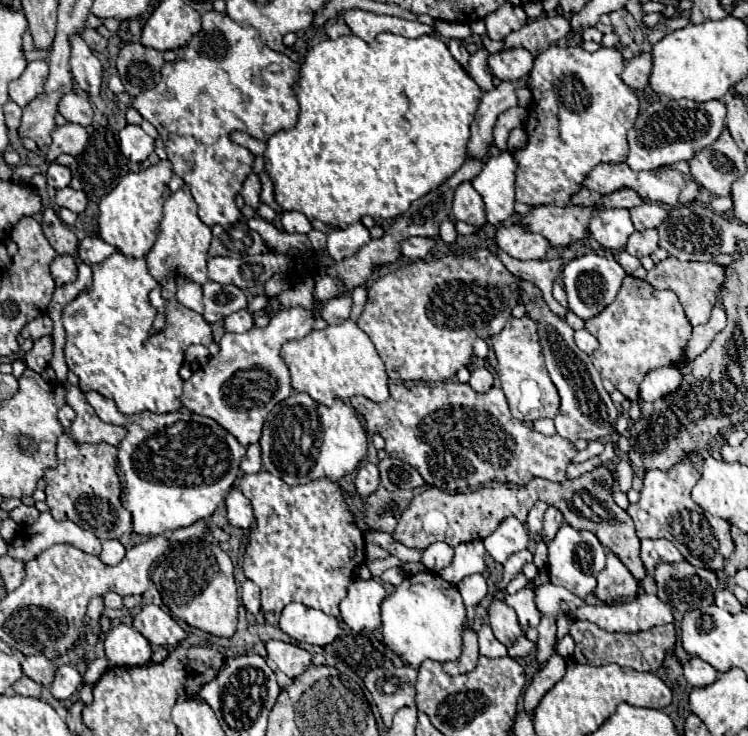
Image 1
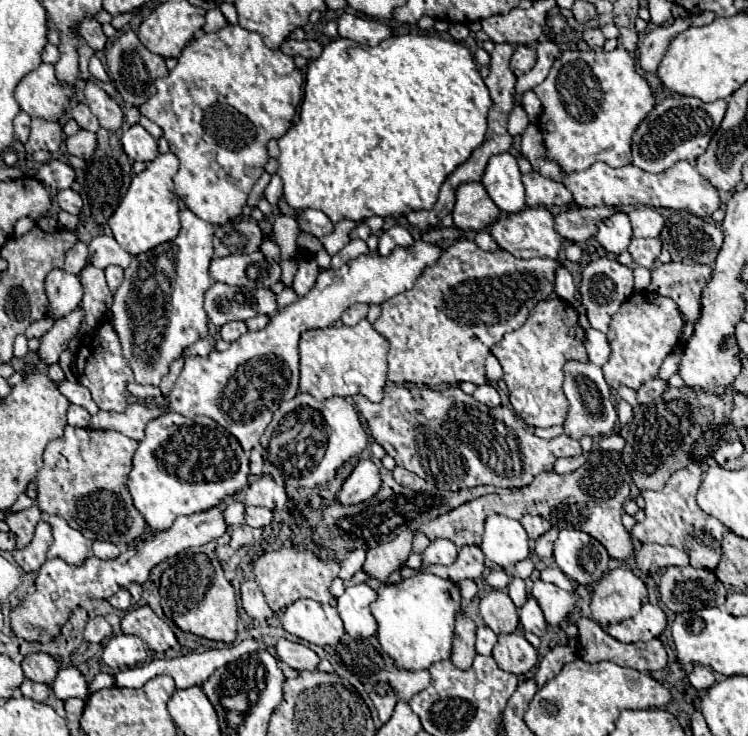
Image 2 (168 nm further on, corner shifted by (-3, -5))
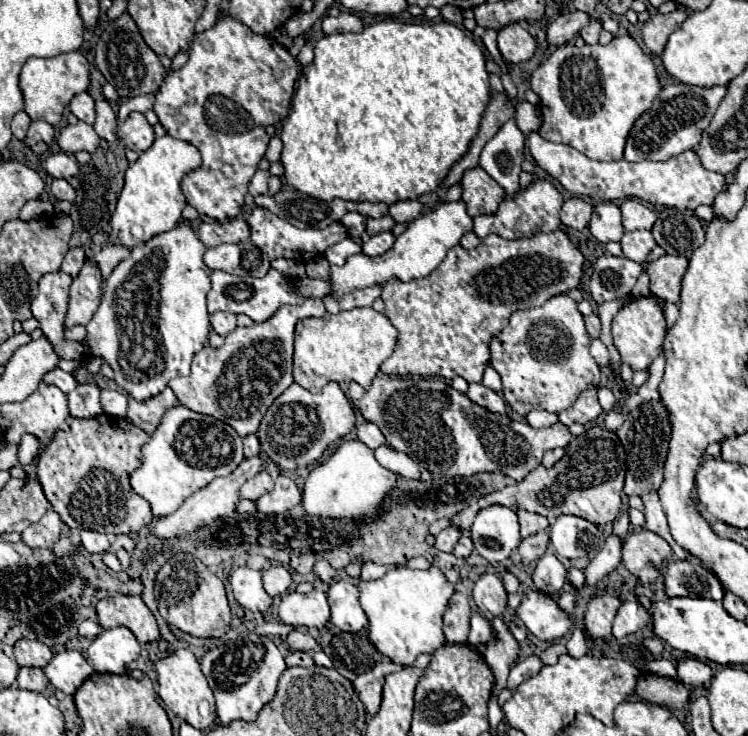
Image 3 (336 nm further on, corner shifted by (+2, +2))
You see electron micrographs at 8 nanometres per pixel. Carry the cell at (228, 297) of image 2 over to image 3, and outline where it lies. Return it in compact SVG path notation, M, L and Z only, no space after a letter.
M269 269L269 273L261 279L239 277L239 275L231 275L225 271L213 271L211 273L211 291L207 293L209 313L217 313L217 311L231 311L235 315L245 313L247 317L251 317L257 323L269 319L281 305L299 305L301 301L303 301L303 297L299 297L293 291L293 281L275 269Z

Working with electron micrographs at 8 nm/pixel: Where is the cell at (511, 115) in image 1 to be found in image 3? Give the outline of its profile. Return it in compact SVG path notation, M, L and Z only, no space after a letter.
M527 101L519 103L517 105L517 111L515 111L515 121L517 121L517 127L529 135L531 131L537 131L541 127L541 117L539 117L539 109Z

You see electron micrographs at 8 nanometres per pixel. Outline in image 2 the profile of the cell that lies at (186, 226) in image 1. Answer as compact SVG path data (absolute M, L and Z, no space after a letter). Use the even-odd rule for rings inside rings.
M188 208L180 212L180 220L182 230L174 240L132 258L106 316L118 334L124 360L138 384L160 386L170 364L180 358L188 346L206 338L210 332L204 312L204 294L214 284L208 274L214 226ZM160 254L174 262L172 282L160 282Z

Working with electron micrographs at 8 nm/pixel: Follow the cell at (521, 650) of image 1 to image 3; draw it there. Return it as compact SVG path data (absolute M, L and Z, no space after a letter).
M493 619L491 621L493 629L495 629L495 637L491 637L485 643L485 651L483 657L487 661L487 665L491 667L493 675L495 675L495 685L493 685L493 695L497 697L505 687L507 687L507 675L511 665L517 661L519 657L519 641L513 637L513 633L509 631L509 627L501 621L501 619Z

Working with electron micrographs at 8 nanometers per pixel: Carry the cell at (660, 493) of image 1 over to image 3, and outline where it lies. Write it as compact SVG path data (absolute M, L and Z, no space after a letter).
M651 491L651 493L647 493L641 499L645 503L645 509L643 509L643 513L645 513L645 529L649 529L649 531L657 533L659 537L663 537L673 547L673 551L677 553L679 559L689 559L691 555L673 541L669 525L667 525L667 517L665 517L663 507L661 507L661 501L657 497L657 491Z

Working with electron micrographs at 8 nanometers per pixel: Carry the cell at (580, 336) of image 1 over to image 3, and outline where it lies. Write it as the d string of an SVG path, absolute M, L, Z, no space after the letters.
M591 339L591 347L589 347L589 351L591 351L591 357L597 361L599 367L609 365L609 351L607 351L607 347L603 345L601 339Z

